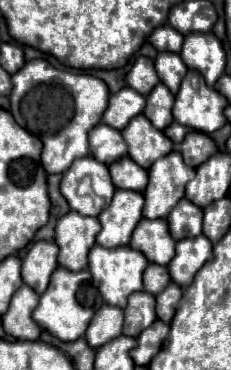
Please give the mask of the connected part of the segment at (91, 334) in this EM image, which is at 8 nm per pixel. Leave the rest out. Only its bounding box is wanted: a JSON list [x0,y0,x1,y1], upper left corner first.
[84,304,124,348]

